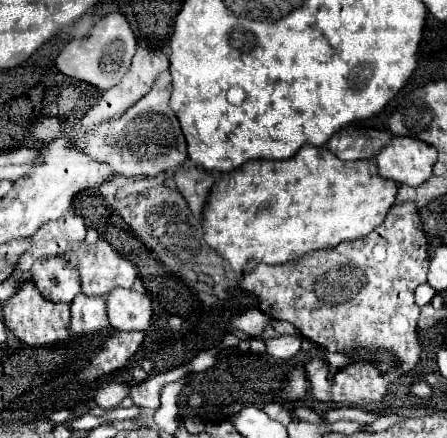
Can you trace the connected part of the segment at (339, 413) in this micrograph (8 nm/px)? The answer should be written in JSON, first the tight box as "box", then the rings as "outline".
{"box":[323,408,377,422],"outline":[[[333,408],[327,414],[323,414],[325,422],[337,422],[337,420],[353,420],[353,422],[373,422],[377,414],[365,412],[361,408]]]}

